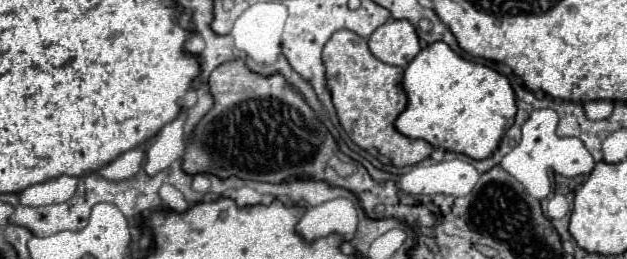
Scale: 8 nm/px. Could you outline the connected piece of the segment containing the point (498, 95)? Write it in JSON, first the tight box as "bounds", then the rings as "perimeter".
{"bounds":[394,41,516,159],"perimeter":[[[442,41],[428,45],[410,61],[402,87],[408,105],[394,121],[394,127],[404,137],[424,139],[444,151],[462,153],[470,159],[488,159],[514,123],[516,101],[508,79],[486,65],[456,55]]]}

